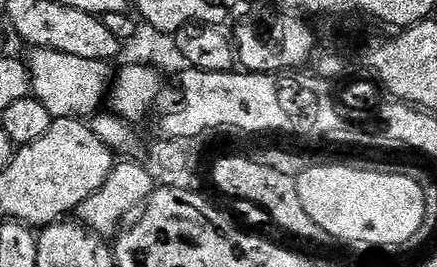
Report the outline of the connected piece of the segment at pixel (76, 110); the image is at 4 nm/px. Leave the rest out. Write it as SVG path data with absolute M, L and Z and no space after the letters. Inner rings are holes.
M42 50L29 51L30 88L33 97L48 108L55 118L89 119L103 109L112 85L111 63L100 60L80 60L80 56L68 56L68 52ZM111 69L111 70L110 70Z

